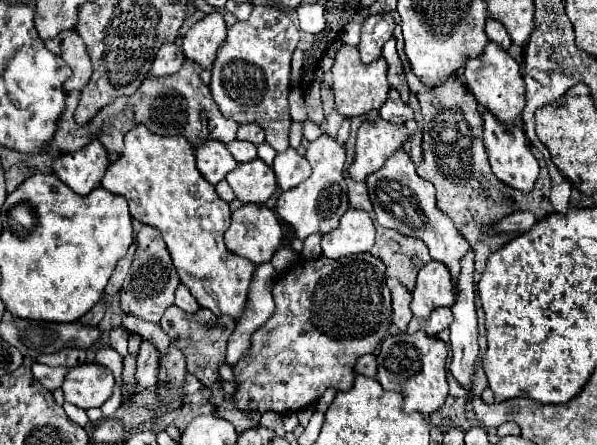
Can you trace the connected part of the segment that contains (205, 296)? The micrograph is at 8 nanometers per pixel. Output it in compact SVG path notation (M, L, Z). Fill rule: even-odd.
M136 125L124 135L124 151L122 155L112 161L106 169L106 175L102 179L102 187L114 195L122 195L128 199L130 213L140 223L152 225L158 231L162 231L162 237L166 241L166 247L172 255L174 267L178 271L178 277L182 285L190 289L194 299L200 307L210 309L214 315L230 315L234 321L238 321L246 309L248 303L248 291L250 283L256 271L256 265L244 257L234 255L226 249L222 235L226 233L230 225L230 209L224 199L218 197L214 185L204 181L200 171L196 169L194 161L194 149L192 145L182 137L162 137L152 133L144 125Z

